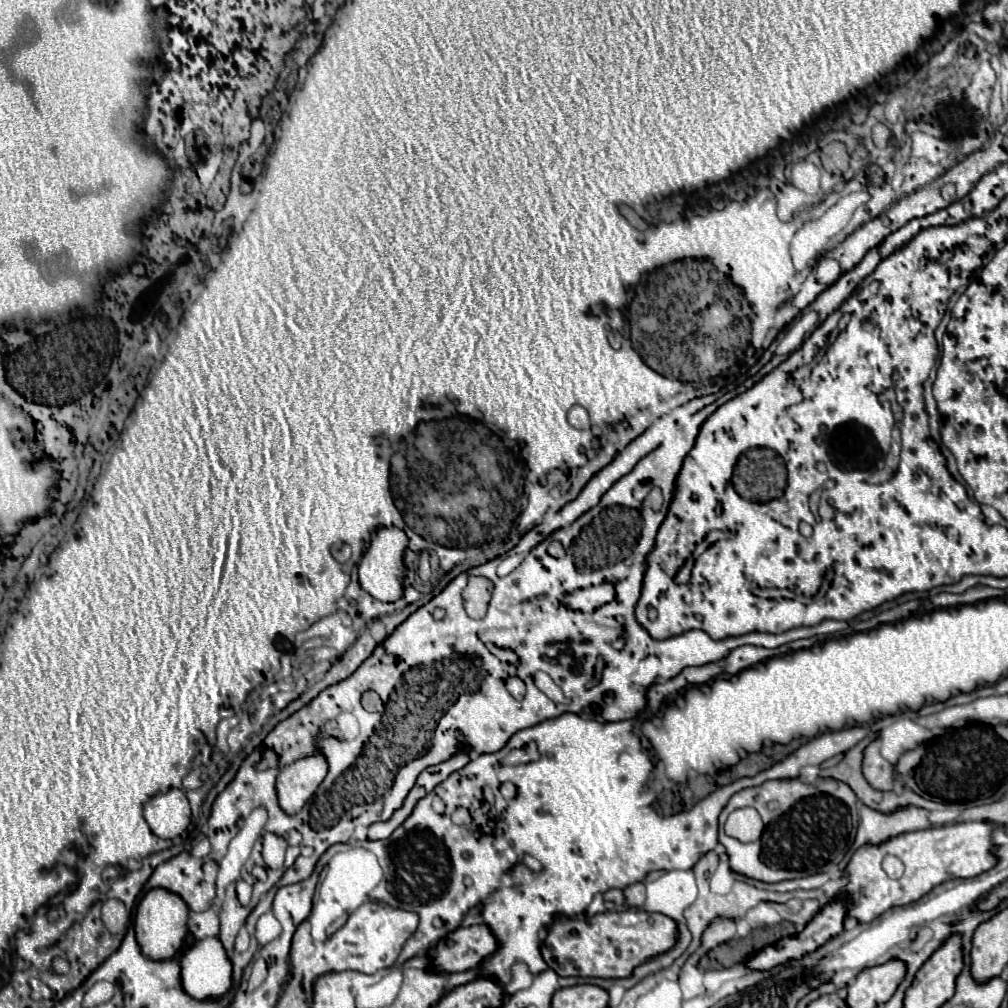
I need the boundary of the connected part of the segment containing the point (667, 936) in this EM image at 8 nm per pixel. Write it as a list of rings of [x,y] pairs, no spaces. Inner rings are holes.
[[[644,909],[638,911],[606,911],[598,913],[594,917],[586,919],[566,919],[556,917],[556,921],[550,927],[550,933],[546,941],[542,943],[542,957],[548,963],[552,971],[556,971],[560,977],[596,977],[596,979],[626,979],[632,975],[632,971],[654,959],[656,955],[668,953],[678,943],[678,925],[674,919],[660,915],[660,913],[648,913]]]

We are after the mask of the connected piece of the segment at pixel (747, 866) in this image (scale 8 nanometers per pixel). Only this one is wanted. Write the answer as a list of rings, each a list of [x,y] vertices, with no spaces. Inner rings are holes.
[[[778,779],[738,791],[730,797],[728,805],[720,813],[718,841],[726,847],[730,869],[734,873],[762,883],[780,883],[836,869],[854,845],[856,827],[858,799],[846,783],[836,779],[818,779],[814,785],[808,785],[800,779]],[[770,801],[776,801],[778,807],[770,809]],[[738,807],[754,807],[760,813],[764,821],[764,833],[760,841],[740,843],[722,833],[726,817]]]

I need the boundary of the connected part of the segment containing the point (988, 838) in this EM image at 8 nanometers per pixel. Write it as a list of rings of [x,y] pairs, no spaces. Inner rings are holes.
[[[964,821],[946,827],[932,827],[914,833],[904,833],[880,847],[862,847],[854,853],[846,867],[850,877],[842,897],[848,899],[848,917],[856,917],[860,923],[872,923],[890,907],[902,907],[920,901],[936,885],[950,879],[972,879],[984,871],[990,871],[998,863],[994,845],[994,823],[988,821]],[[894,855],[904,863],[904,875],[890,879],[882,869],[882,859]]]

